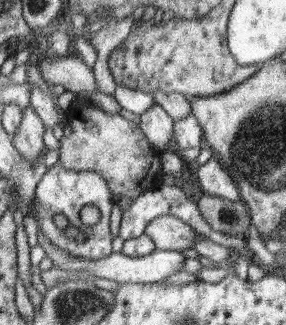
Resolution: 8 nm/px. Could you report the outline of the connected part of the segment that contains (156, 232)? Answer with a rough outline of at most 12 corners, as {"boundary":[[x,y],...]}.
{"boundary":[[161,215],[144,234],[159,250],[195,248],[199,233],[179,216]]}

